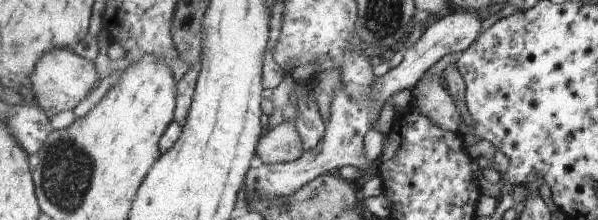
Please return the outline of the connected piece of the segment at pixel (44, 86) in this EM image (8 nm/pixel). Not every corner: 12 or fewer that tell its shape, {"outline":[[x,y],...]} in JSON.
{"outline":[[70,48],[30,78],[51,117],[74,110],[102,82],[96,60]]}

